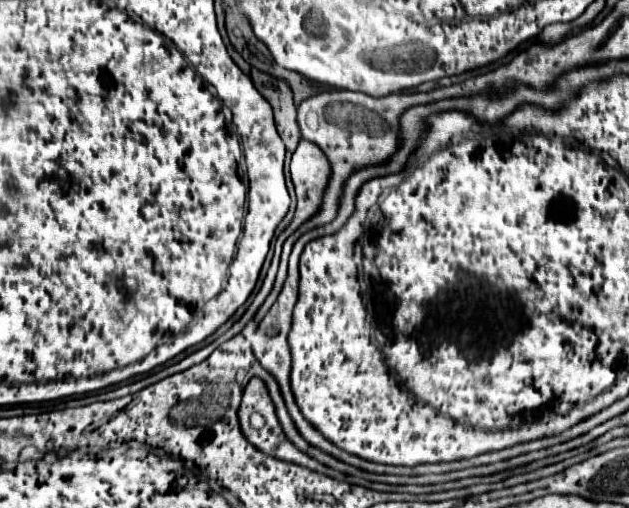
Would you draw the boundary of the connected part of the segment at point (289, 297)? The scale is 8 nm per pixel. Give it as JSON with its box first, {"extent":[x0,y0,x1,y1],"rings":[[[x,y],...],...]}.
{"extent":[253,254,307,426],"rings":[[[293,254],[293,258],[289,260],[289,276],[287,276],[287,280],[285,280],[285,284],[283,284],[283,290],[281,290],[277,302],[271,306],[271,310],[265,314],[265,318],[263,318],[263,320],[259,322],[259,326],[257,326],[257,332],[255,332],[255,338],[253,338],[253,354],[255,354],[255,358],[259,360],[259,364],[261,364],[269,374],[275,376],[275,380],[277,380],[277,384],[279,384],[279,388],[281,388],[285,406],[287,406],[287,410],[289,410],[295,426],[303,426],[303,422],[307,422],[307,420],[301,416],[301,412],[299,412],[299,408],[297,408],[297,404],[295,404],[295,400],[293,400],[293,392],[291,392],[291,388],[289,388],[291,352],[289,352],[289,344],[287,344],[287,332],[289,332],[289,328],[291,328],[291,312],[293,312],[293,304],[295,304],[295,300],[297,300],[297,280],[299,280],[299,270],[297,270],[297,258],[295,258],[295,254]]]}

